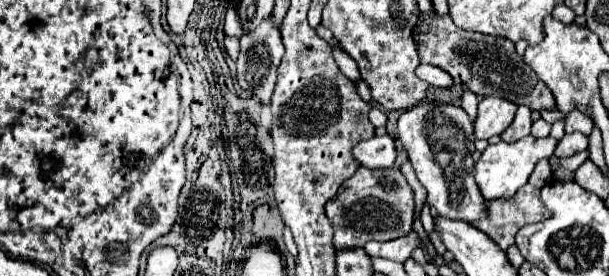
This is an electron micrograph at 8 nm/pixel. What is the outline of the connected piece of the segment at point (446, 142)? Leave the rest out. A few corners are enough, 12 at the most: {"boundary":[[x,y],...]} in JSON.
{"boundary":[[423,102],[399,118],[427,204],[487,216],[473,178],[473,122]]}

